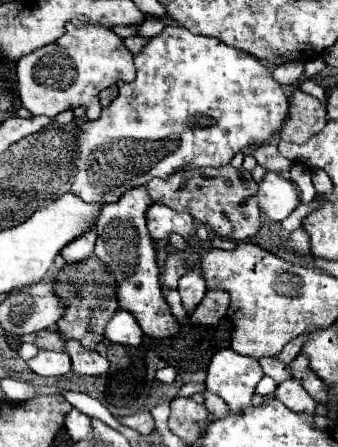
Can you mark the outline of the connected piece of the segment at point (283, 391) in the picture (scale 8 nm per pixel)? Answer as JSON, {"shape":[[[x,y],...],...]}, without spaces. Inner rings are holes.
{"shape":[[[289,379],[281,385],[277,385],[275,397],[295,413],[313,413],[315,405],[317,405],[315,401],[311,401],[309,393],[295,379]]]}

